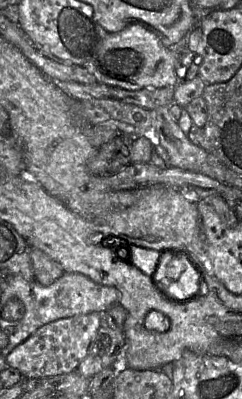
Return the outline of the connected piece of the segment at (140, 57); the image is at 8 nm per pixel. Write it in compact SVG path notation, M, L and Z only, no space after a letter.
M130 24L123 30L108 33L96 55L83 67L94 75L98 84L126 90L175 87L179 82L176 65L183 51L165 47L152 30L142 24Z

